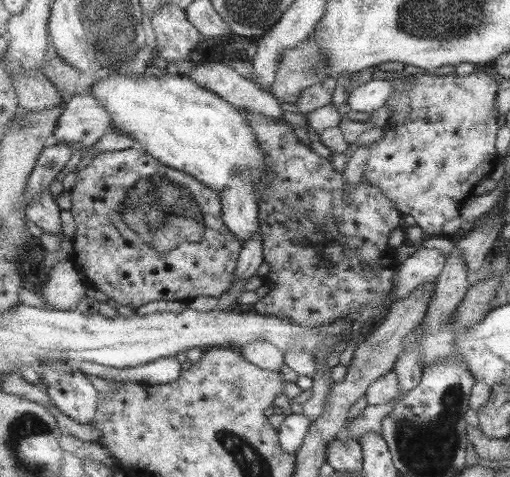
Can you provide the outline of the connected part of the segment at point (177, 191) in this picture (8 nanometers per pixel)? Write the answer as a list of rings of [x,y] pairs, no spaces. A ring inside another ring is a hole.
[[[140,142],[136,146],[128,148],[128,150],[104,152],[98,155],[90,165],[79,171],[76,187],[72,189],[72,203],[71,212],[76,219],[78,228],[76,237],[73,239],[73,257],[79,271],[83,274],[83,279],[87,282],[88,286],[107,292],[106,294],[108,294],[109,298],[124,306],[138,308],[159,300],[190,303],[202,296],[221,298],[238,280],[239,264],[245,244],[226,224],[222,193],[208,186],[205,182],[197,180],[188,172],[164,164],[164,162],[148,153]],[[124,182],[126,182],[126,188],[132,188],[132,190],[130,190],[130,196],[126,200],[126,206],[128,206],[128,210],[124,214],[126,218],[118,218],[118,196],[124,196]]]

